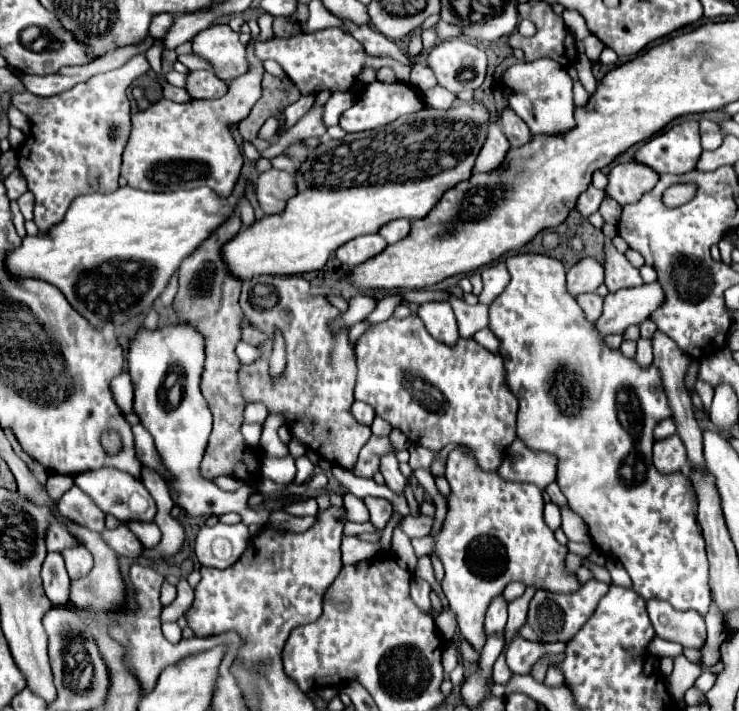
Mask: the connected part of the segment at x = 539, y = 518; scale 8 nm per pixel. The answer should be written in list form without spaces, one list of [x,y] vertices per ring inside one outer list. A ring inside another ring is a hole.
[[[451,451],[445,467],[445,479],[449,481],[451,493],[447,497],[447,515],[443,527],[433,537],[433,555],[437,555],[445,567],[443,593],[449,601],[449,607],[457,615],[459,633],[463,639],[475,647],[477,651],[485,645],[485,611],[489,601],[503,593],[505,585],[519,579],[525,585],[539,585],[541,589],[567,593],[579,587],[575,575],[563,571],[563,559],[567,555],[567,547],[559,545],[553,531],[543,521],[543,491],[537,485],[527,483],[511,483],[503,481],[497,473],[483,471],[473,453],[465,455],[463,451]]]

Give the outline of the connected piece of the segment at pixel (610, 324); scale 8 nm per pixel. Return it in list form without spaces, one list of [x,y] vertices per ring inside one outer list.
[[[659,283],[641,285],[633,289],[621,289],[609,293],[603,303],[603,313],[595,321],[597,331],[607,337],[611,333],[623,335],[629,325],[639,325],[663,303],[663,291]]]

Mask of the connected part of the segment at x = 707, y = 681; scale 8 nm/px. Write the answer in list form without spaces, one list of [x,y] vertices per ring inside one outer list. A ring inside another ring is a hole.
[[[702,672],[702,674],[696,680],[694,686],[700,689],[702,692],[707,693],[716,681],[716,674],[710,672]]]

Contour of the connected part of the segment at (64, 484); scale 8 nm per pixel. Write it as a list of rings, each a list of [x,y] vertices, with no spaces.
[[[51,473],[49,479],[47,479],[47,491],[49,491],[49,497],[51,499],[59,499],[65,491],[69,491],[73,487],[73,477],[69,475],[57,475],[57,473]]]

